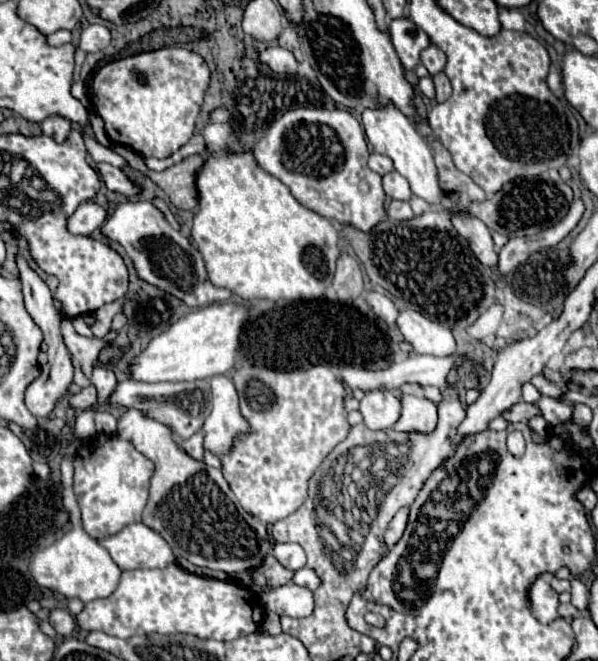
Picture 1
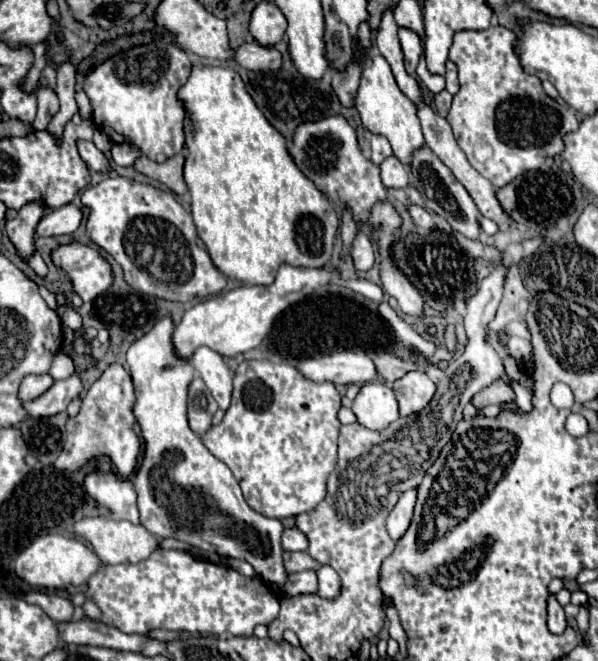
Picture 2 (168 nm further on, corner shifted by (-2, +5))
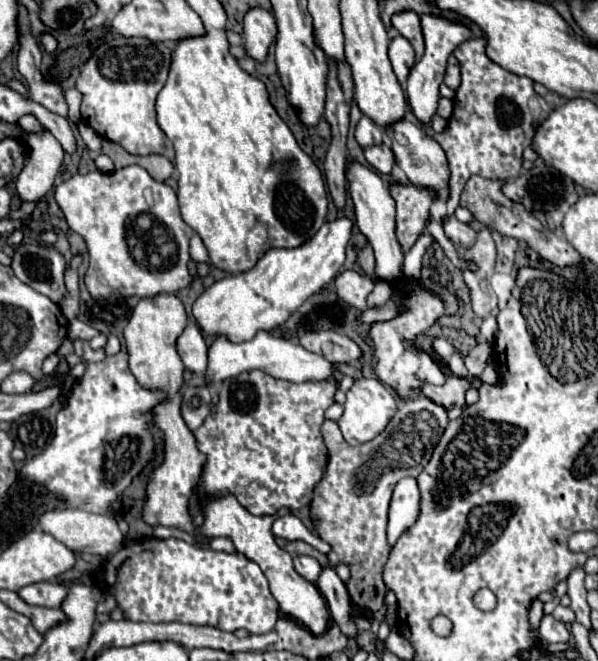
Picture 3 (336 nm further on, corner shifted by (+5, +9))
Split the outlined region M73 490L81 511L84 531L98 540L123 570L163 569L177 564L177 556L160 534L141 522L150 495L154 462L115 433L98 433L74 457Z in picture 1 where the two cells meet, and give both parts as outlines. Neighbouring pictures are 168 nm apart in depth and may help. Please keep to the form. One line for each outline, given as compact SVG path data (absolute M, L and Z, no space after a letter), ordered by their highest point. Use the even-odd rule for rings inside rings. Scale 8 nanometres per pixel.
M117 432L90 437L80 446L73 462L73 490L82 515L82 527L90 537L106 539L132 523L141 522L150 495L154 462Z
M132 523L121 533L98 540L123 570L163 569L177 564L177 556L160 534L144 525Z

